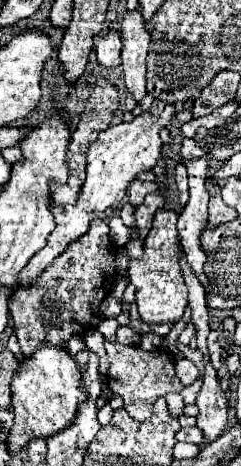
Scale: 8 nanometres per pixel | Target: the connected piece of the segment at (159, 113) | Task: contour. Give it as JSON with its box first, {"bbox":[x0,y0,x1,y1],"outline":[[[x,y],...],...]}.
{"bbox":[18,100,176,286],"outline":[[[154,100],[154,106],[152,106],[150,112],[142,112],[132,122],[114,124],[98,136],[98,140],[88,150],[88,158],[86,158],[88,160],[88,166],[86,166],[88,178],[82,186],[78,204],[76,206],[70,206],[70,204],[56,206],[56,204],[52,204],[52,214],[54,214],[56,228],[48,236],[48,244],[40,252],[36,252],[30,258],[30,262],[26,264],[26,268],[20,272],[18,286],[24,286],[26,282],[38,278],[54,258],[58,258],[74,240],[82,238],[88,232],[92,220],[96,220],[96,218],[106,220],[106,218],[112,218],[116,214],[116,210],[122,204],[122,198],[126,194],[128,184],[140,172],[152,170],[154,164],[160,160],[160,150],[162,150],[160,130],[166,128],[172,122],[174,114],[176,114],[174,104]]]}

